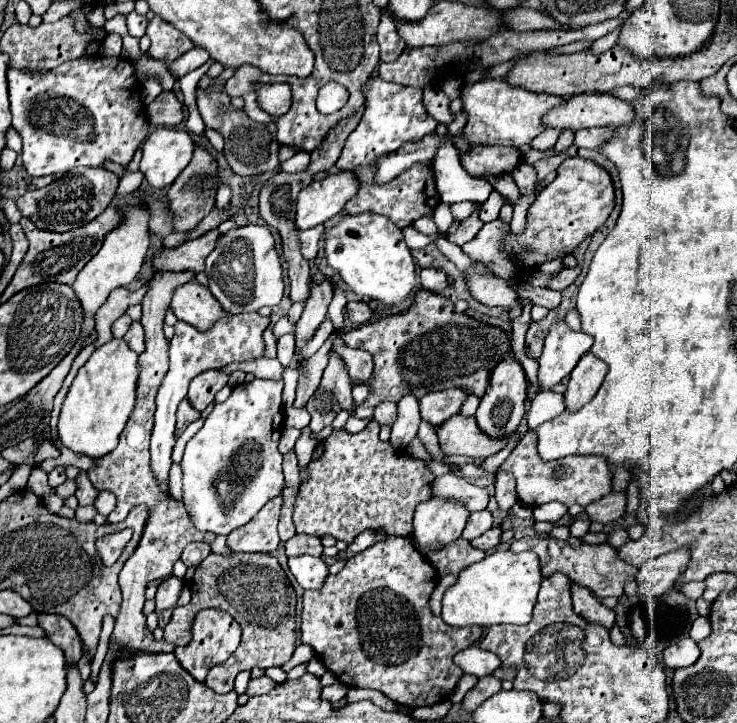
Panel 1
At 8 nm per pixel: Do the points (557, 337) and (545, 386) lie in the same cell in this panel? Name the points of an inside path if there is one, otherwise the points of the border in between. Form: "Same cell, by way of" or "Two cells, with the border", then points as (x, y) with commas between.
Same cell, by way of (545, 382)

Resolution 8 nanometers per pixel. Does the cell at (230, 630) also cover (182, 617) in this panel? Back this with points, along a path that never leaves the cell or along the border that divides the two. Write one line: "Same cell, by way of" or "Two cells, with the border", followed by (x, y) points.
Two cells, with the border (190, 640), (192, 640), (192, 624), (194, 624), (196, 614), (204, 608), (217, 608), (228, 612), (240, 625), (241, 642), (237, 649)

